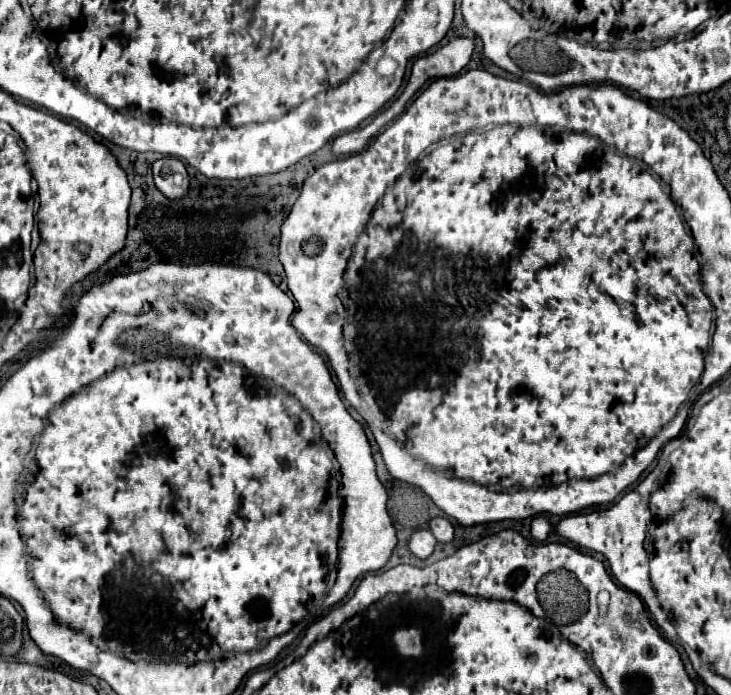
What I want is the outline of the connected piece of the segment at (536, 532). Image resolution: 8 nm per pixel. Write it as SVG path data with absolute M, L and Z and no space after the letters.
M540 515L540 517L532 519L532 537L536 541L544 541L550 531L552 531L552 525L550 525L550 521L548 521L546 515Z

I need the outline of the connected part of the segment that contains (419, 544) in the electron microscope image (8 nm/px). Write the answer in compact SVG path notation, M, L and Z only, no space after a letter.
M420 529L410 539L410 551L418 559L428 559L432 555L432 551L434 551L434 545L436 545L436 539L434 539L430 529Z

